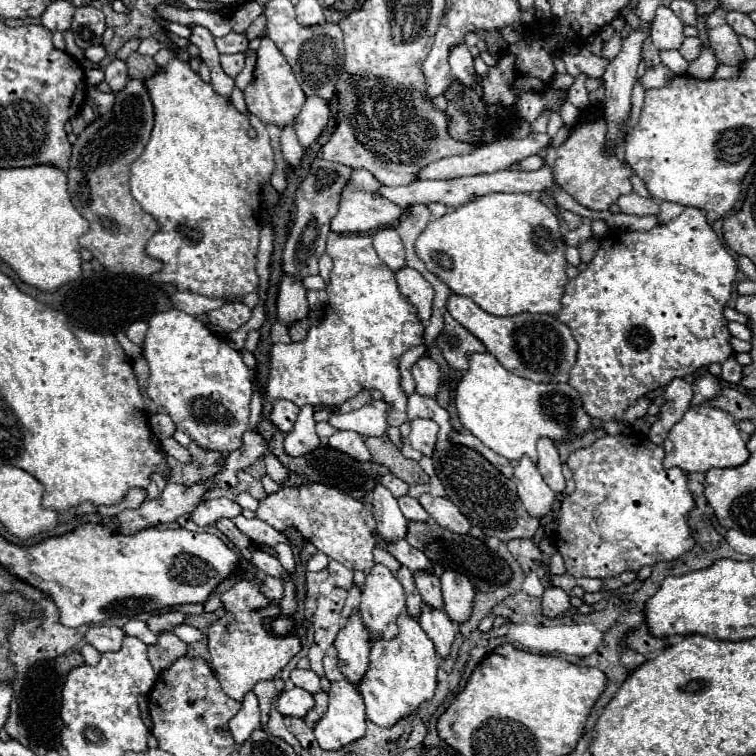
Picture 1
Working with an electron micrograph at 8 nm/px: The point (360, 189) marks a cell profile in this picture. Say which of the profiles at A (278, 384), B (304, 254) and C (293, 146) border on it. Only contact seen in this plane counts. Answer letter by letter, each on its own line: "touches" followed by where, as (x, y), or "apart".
A: touches (350, 233)
B: touches (340, 200)
C: apart

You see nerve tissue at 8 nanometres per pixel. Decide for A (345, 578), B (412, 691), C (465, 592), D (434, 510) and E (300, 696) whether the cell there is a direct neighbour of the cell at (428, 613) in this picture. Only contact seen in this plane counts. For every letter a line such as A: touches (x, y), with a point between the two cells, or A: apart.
A: apart
B: touches (429, 638)
C: touches (448, 616)
D: apart
E: apart

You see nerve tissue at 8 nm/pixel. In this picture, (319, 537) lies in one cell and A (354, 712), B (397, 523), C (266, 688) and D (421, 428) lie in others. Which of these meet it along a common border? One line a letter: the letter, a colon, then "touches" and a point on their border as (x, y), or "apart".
A: apart
B: touches (372, 515)
C: apart
D: apart

